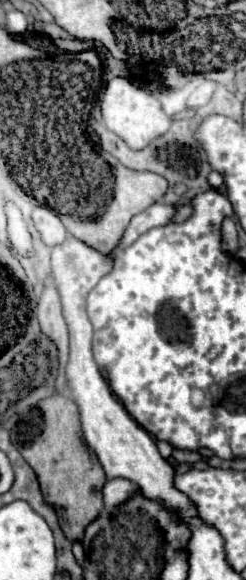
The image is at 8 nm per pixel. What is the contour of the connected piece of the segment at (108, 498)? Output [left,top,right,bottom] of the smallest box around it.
[103,479,133,509]

